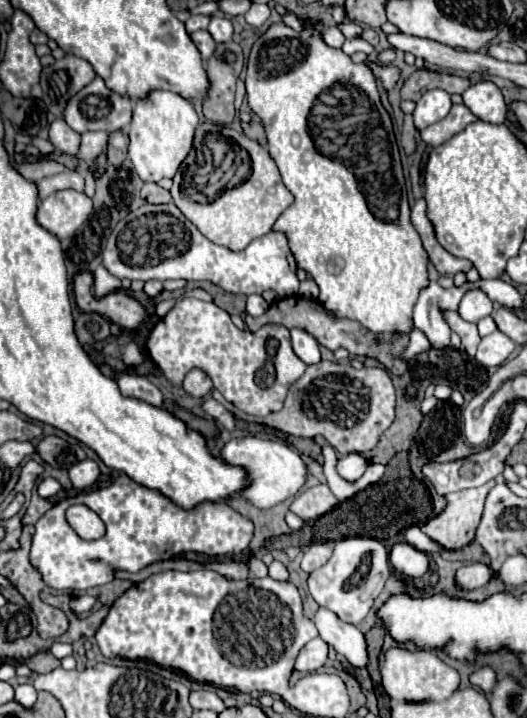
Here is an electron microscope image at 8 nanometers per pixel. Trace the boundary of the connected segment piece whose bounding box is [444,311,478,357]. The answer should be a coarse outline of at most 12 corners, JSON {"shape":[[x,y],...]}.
{"shape":[[444,311],[452,331],[462,337],[462,351],[474,357],[478,347],[476,323],[456,311]]}

